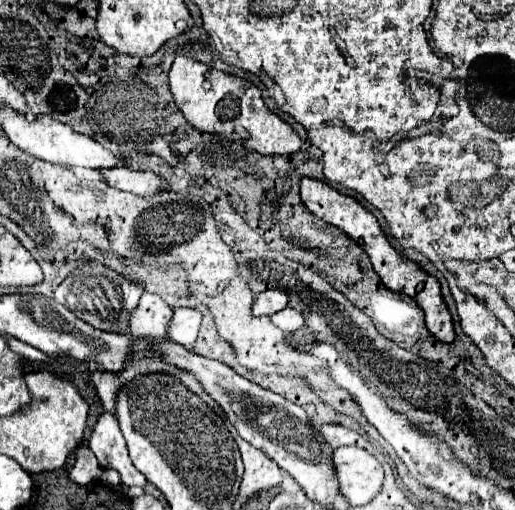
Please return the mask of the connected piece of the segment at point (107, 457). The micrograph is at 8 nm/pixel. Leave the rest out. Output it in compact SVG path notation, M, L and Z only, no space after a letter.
M103 412L99 416L89 438L89 448L97 456L101 468L113 468L119 472L125 486L147 486L147 478L133 466L127 454L125 438L121 436L117 418L111 412Z

